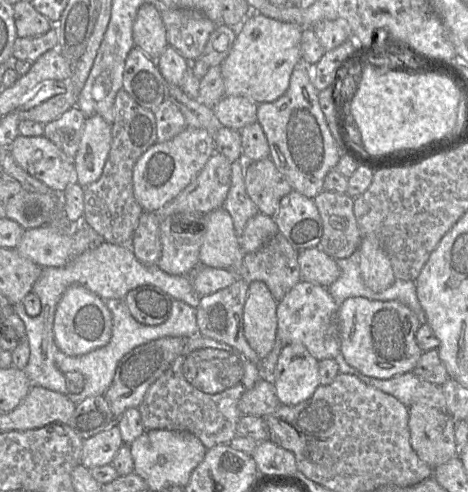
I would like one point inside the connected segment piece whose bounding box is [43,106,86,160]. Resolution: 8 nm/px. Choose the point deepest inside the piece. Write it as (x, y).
(65, 132)

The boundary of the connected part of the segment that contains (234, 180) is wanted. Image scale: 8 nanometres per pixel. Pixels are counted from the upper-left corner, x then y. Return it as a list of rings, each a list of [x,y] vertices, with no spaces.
[[[238,161],[231,164],[231,185],[222,208],[230,214],[240,240],[247,221],[259,210],[246,192],[242,167]]]

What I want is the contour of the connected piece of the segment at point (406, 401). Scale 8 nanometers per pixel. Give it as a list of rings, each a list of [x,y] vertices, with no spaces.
[[[341,352],[334,359],[339,366],[340,373],[355,375],[367,385],[394,396],[408,408],[413,404],[423,404],[443,412],[447,410],[441,385],[423,380],[416,376],[413,371],[389,379],[378,379],[366,376],[350,366]]]

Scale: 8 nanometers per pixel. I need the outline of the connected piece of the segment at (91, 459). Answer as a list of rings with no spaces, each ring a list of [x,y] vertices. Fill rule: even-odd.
[[[115,425],[83,441],[81,464],[88,469],[111,464],[123,445],[121,432]]]

